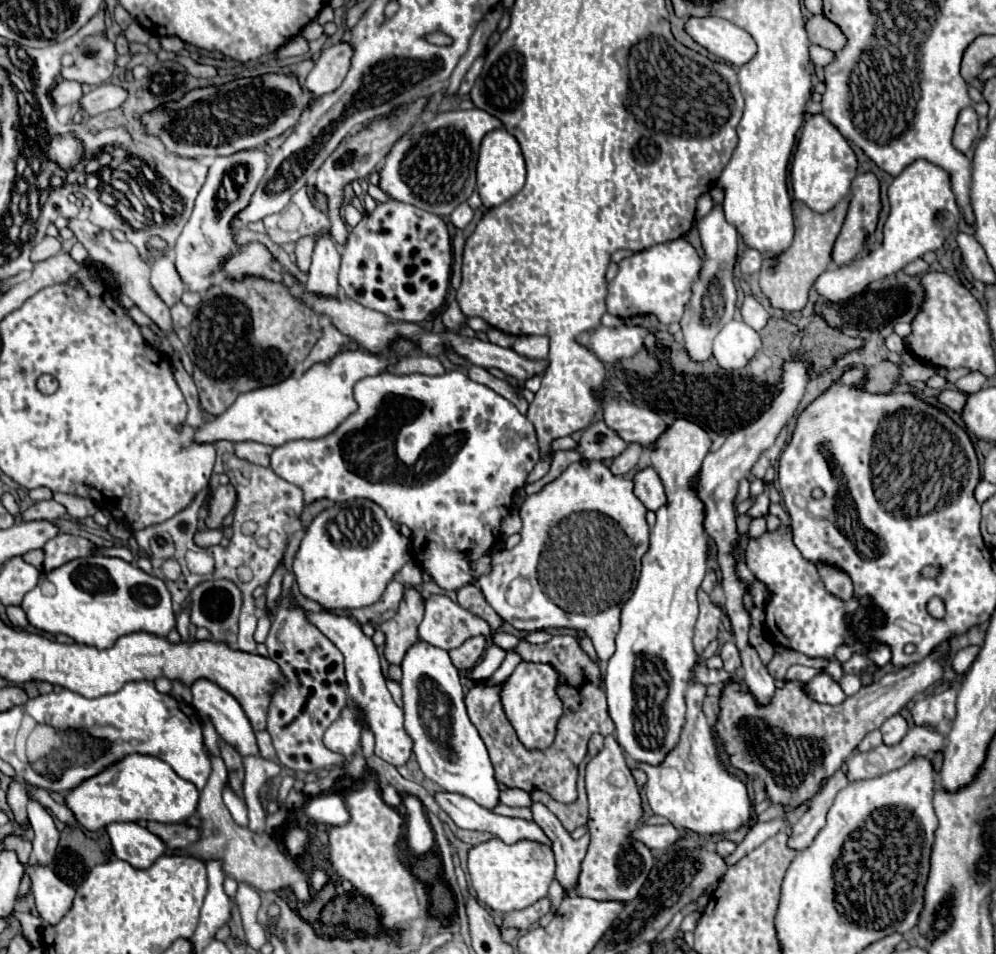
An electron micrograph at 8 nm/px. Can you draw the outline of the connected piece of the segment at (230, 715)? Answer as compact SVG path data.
M203 678L191 686L191 692L193 692L193 708L197 710L197 714L201 718L207 718L227 744L231 744L241 756L259 756L257 738L255 738L255 732L249 724L249 718L245 716L243 708L239 706L239 702L231 694L227 694L217 684L203 680Z

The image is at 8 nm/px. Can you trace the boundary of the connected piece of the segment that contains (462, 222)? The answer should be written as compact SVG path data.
M463 202L463 204L459 204L459 206L453 210L453 214L451 214L451 222L453 222L457 228L465 228L465 226L471 222L473 215L474 211L469 208L469 204Z

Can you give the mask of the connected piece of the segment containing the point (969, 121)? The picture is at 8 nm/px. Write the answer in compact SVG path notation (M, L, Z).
M969 106L969 108L963 108L959 112L959 118L957 118L957 126L955 126L955 134L953 134L953 146L959 150L959 152L969 152L973 142L977 140L979 136L979 128L977 128L977 112Z

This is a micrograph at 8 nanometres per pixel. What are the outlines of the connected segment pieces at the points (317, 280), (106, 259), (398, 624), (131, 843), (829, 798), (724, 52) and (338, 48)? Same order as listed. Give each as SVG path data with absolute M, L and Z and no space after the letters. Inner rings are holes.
M327 236L315 244L313 262L307 276L307 290L315 296L337 298L339 296L339 246Z
M69 218L69 230L75 234L75 238L89 250L91 254L91 260L95 262L101 262L103 266L107 266L109 270L115 270L119 274L119 282L121 282L121 290L141 308L143 314L147 314L165 334L171 334L175 332L175 328L171 326L171 314L169 314L169 308L161 302L161 298L151 290L151 284L149 284L149 264L145 264L137 250L129 244L129 242L117 242L113 240L111 232L109 230L103 230L95 224L91 224L89 220L85 218Z
M405 586L403 602L399 604L395 618L380 624L372 624L375 629L381 628L387 636L385 656L391 664L401 664L407 648L417 640L417 626L423 616L423 606L425 600L421 592L413 586Z
M115 822L107 826L107 832L115 856L135 868L149 868L167 852L167 844L137 822Z
M843 764L843 768L809 802L809 810L795 822L793 834L789 836L789 846L791 848L805 850L815 840L815 834L819 834L819 830L825 826L825 820L827 820L825 816L827 816L827 810L831 808L831 802L835 800L835 794L849 784L845 772L847 772L847 766Z
M689 16L685 20L685 32L697 44L707 48L717 58L733 64L735 68L749 62L757 52L753 38L745 30L719 16Z
M337 42L335 46L325 48L321 58L315 62L315 68L305 78L305 88L309 88L315 98L337 90L351 68L351 58L353 46L349 42Z

